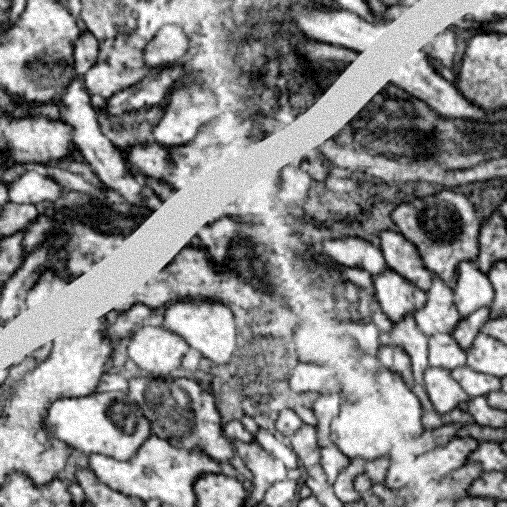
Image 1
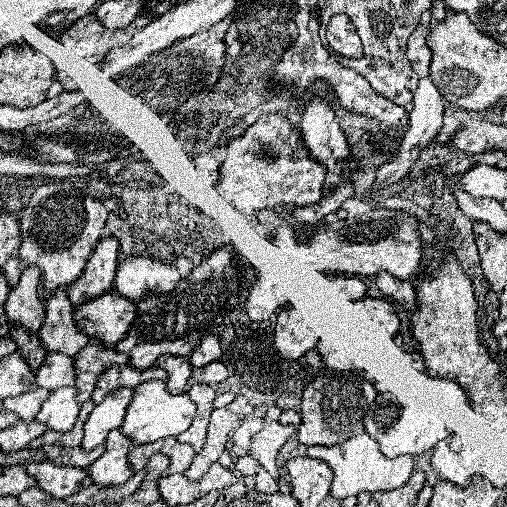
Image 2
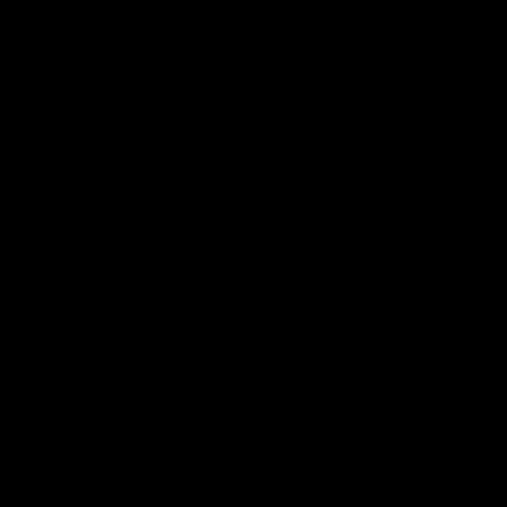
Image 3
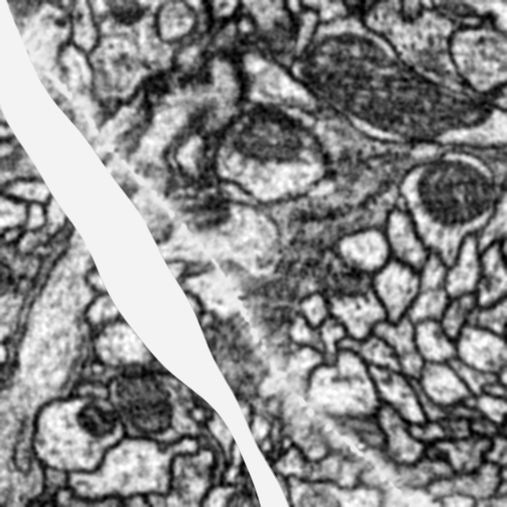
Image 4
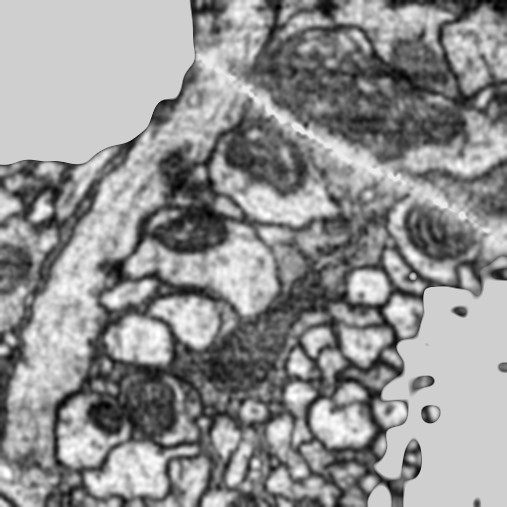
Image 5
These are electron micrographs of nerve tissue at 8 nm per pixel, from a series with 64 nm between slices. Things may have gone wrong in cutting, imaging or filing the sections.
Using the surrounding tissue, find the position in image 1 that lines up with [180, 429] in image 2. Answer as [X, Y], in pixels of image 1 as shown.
[347, 453]

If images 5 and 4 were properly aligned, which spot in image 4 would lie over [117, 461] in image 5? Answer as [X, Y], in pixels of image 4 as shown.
[108, 463]

